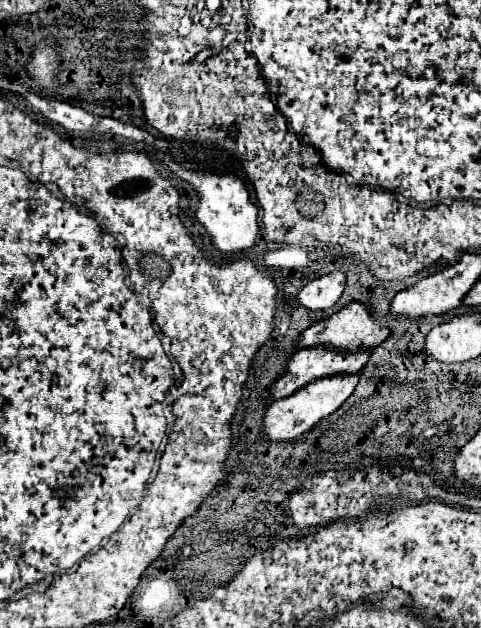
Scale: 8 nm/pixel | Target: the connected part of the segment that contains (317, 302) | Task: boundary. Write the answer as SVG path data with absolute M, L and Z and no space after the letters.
M340 271L322 275L302 287L302 291L298 293L298 303L310 311L330 309L340 299L344 285L346 285L346 275Z

